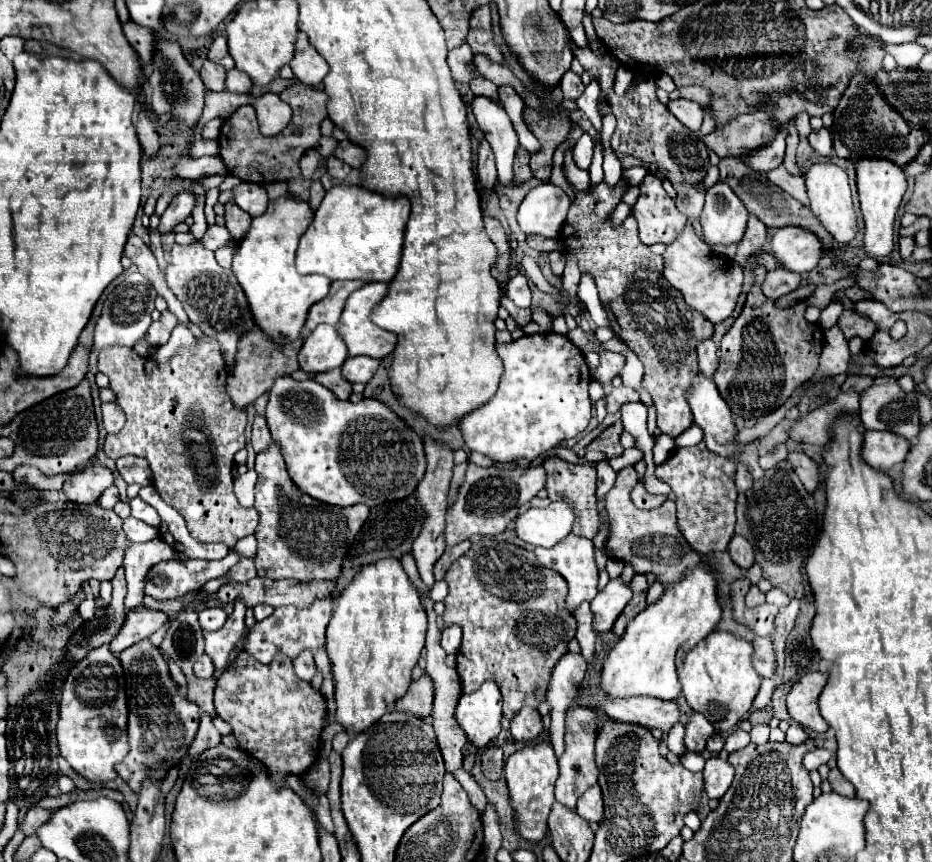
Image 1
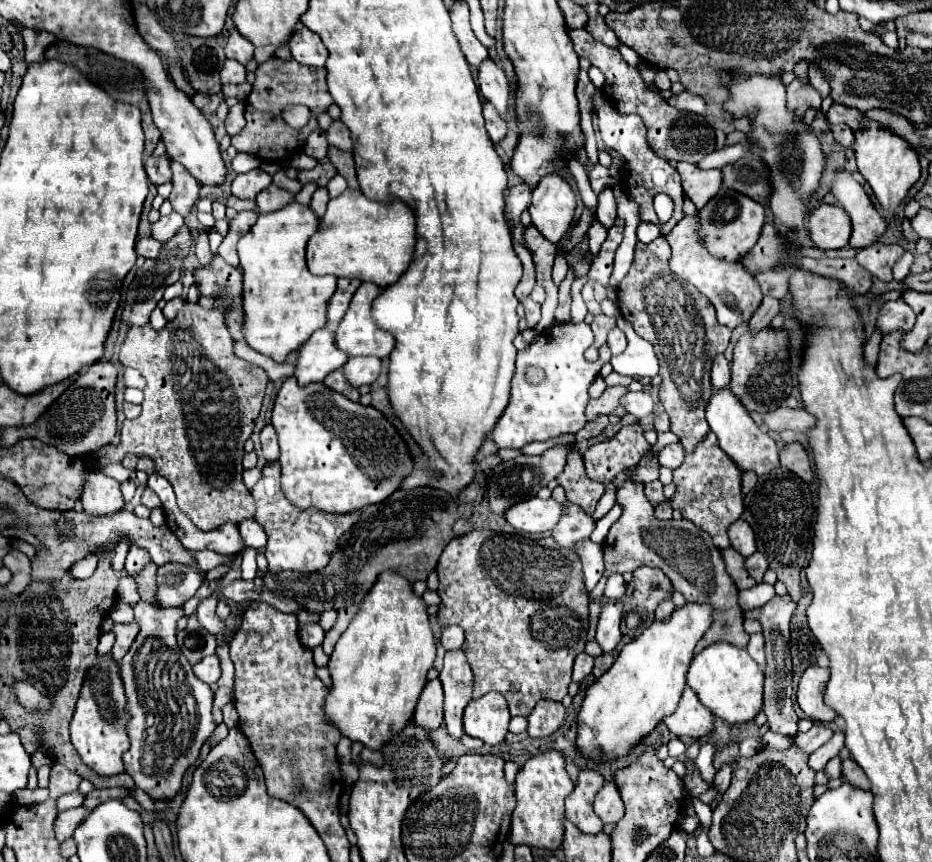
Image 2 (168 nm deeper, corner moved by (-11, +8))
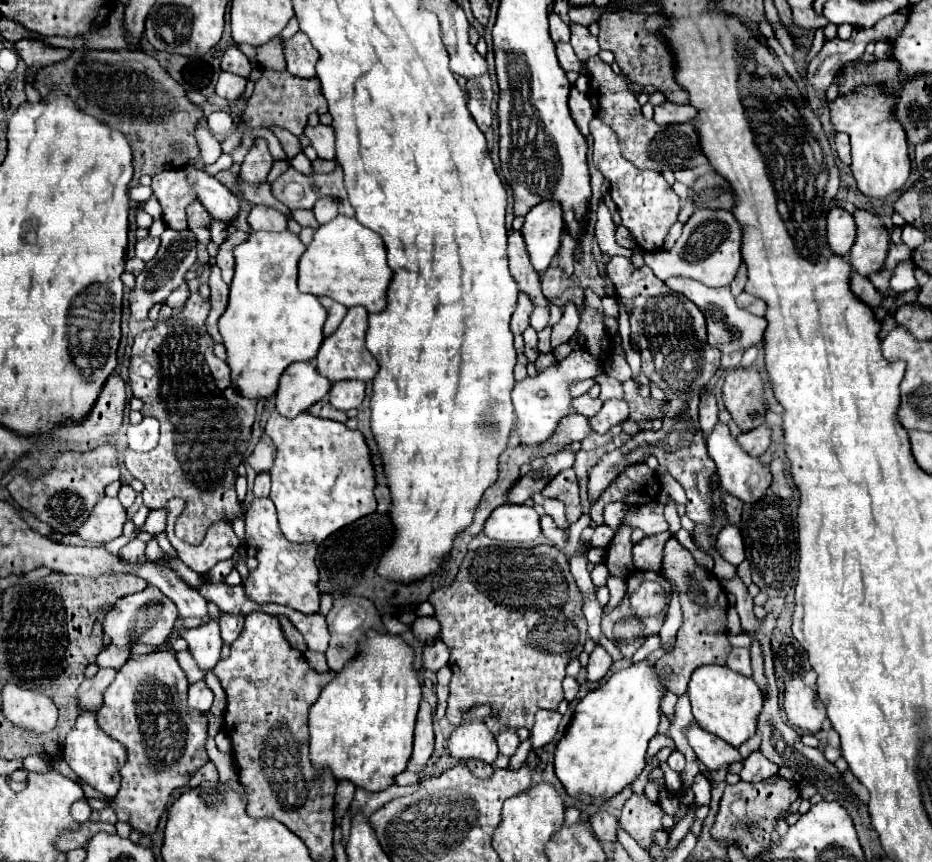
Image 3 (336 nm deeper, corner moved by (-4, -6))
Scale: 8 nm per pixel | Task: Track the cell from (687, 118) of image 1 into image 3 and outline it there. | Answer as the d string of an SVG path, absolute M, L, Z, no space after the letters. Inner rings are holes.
M665 102L661 106L655 106L655 122L661 126L667 124L681 124L681 122L693 122L697 118L697 108L691 104L673 104Z

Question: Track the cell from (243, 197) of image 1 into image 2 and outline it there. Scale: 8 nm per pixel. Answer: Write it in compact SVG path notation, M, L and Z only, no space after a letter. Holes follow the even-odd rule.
M268 186L266 190L262 190L258 196L256 196L256 204L258 204L258 212L266 214L266 212L274 212L274 210L280 210L284 208L288 202L292 202L294 196L278 186Z

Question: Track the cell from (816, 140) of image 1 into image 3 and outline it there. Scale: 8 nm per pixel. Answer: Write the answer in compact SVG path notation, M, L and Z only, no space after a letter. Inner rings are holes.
M835 134L835 150L837 156L843 164L851 164L851 154L849 154L849 136L847 134Z

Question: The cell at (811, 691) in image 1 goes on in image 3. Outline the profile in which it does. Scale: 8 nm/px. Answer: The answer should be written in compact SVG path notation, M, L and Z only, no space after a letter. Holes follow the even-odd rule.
M789 680L785 684L785 700L783 708L793 726L807 730L811 734L821 732L823 722L827 718L825 704L817 698L817 692L809 688L803 680Z

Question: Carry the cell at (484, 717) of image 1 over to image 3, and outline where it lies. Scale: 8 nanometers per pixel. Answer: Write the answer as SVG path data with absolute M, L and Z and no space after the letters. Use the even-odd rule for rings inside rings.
M483 720L457 726L449 736L449 752L457 760L477 758L487 764L491 764L499 754L495 736L489 732Z

